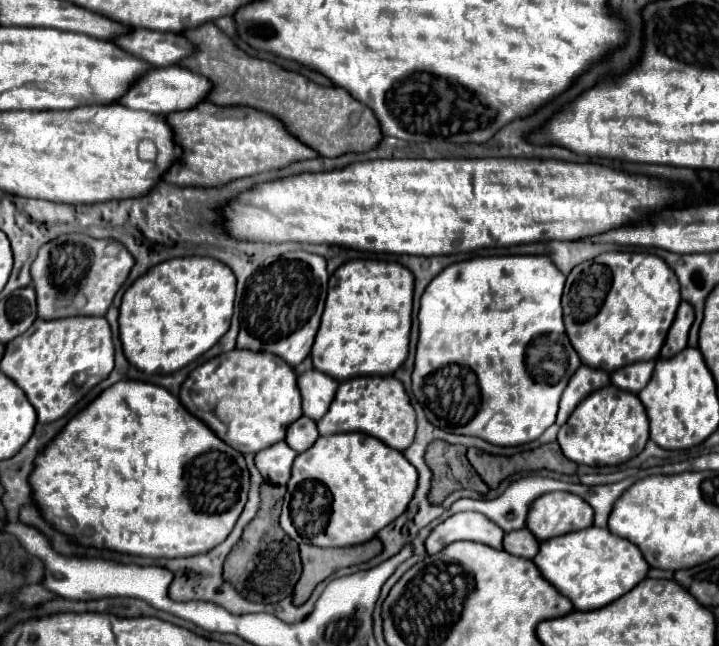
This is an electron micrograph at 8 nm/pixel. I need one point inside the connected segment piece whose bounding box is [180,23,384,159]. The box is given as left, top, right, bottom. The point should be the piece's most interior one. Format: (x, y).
(326, 118)

